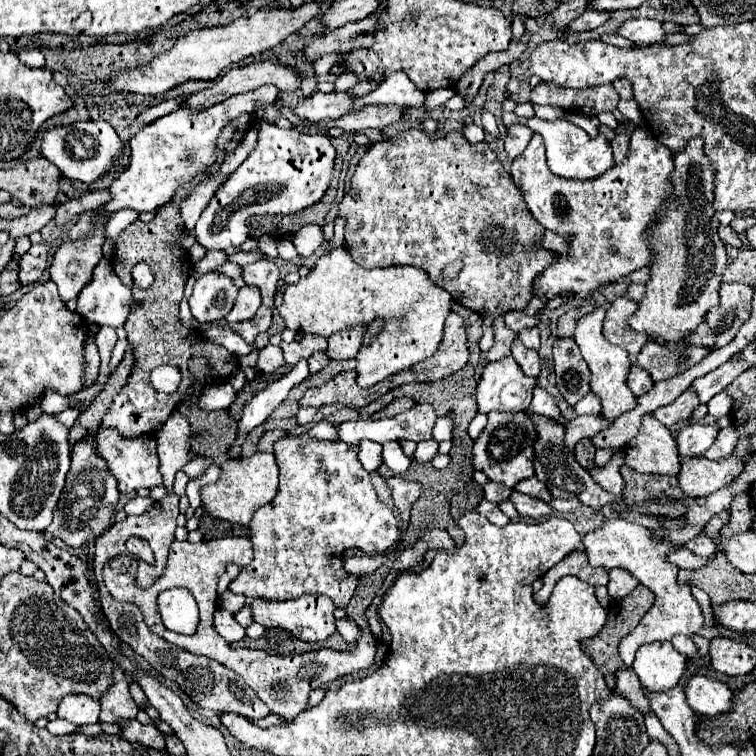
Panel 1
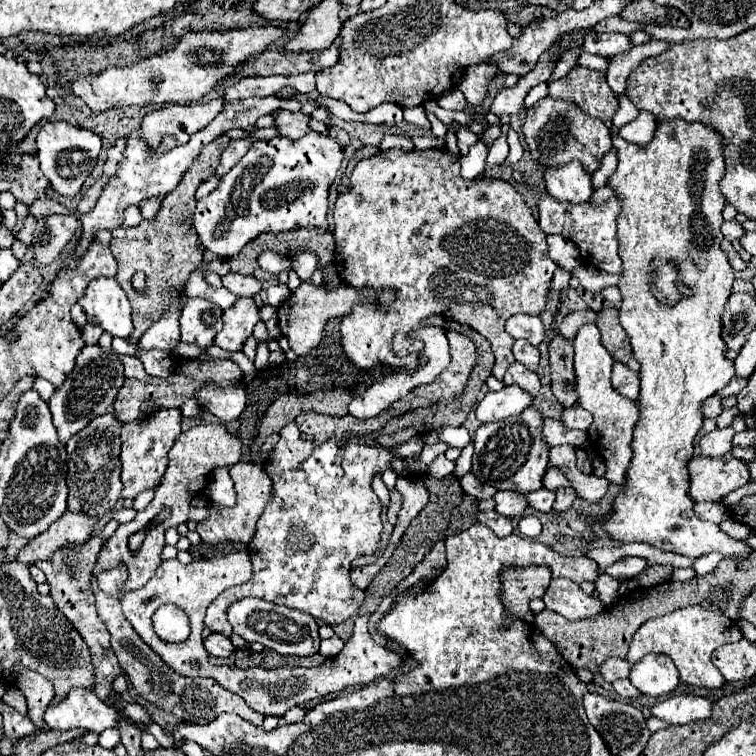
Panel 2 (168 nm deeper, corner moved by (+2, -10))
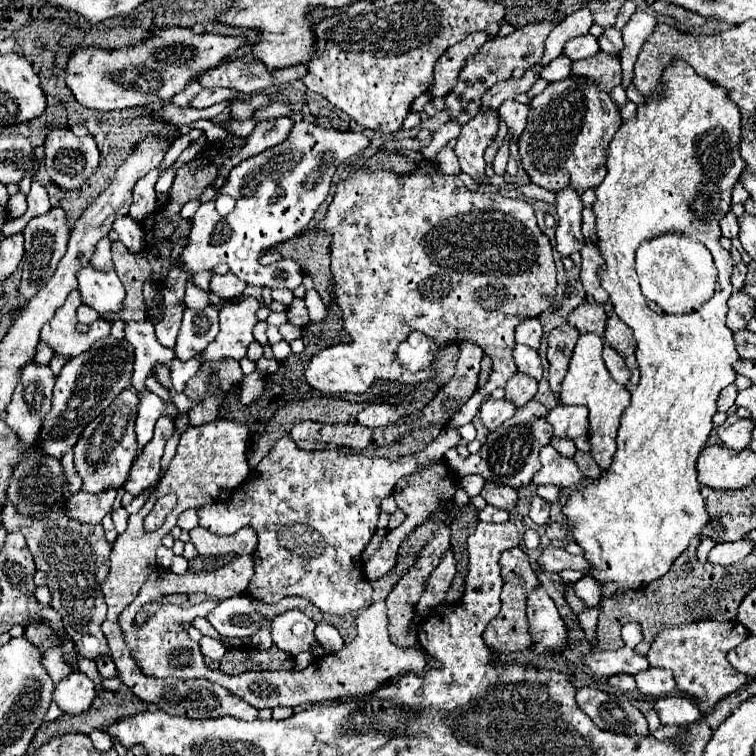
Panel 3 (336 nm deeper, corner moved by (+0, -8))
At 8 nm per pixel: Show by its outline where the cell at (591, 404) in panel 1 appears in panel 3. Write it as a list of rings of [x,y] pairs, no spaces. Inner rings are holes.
[[[559,404],[549,410],[547,420],[553,424],[553,436],[577,438],[587,434],[587,408]]]

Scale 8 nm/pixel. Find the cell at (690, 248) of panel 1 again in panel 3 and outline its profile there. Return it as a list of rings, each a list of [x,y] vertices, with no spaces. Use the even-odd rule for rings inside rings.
[[[675,60],[663,72],[663,82],[667,86],[663,98],[647,98],[647,102],[637,108],[637,116],[631,122],[621,124],[609,142],[609,172],[595,188],[597,200],[593,204],[599,236],[597,246],[607,264],[607,270],[599,274],[601,284],[615,306],[615,314],[633,330],[637,342],[635,358],[641,370],[639,384],[631,394],[631,406],[621,416],[617,452],[611,468],[597,482],[571,494],[563,506],[563,514],[569,518],[569,524],[573,524],[575,542],[585,550],[585,558],[595,568],[591,576],[605,584],[603,596],[613,596],[615,590],[625,588],[637,590],[661,578],[677,556],[685,552],[689,542],[701,534],[707,520],[707,510],[699,492],[695,462],[713,428],[711,418],[717,412],[717,396],[725,386],[733,384],[733,366],[739,360],[733,332],[725,324],[725,316],[729,312],[727,300],[733,294],[733,260],[731,254],[719,244],[719,222],[731,210],[731,190],[745,168],[745,162],[739,156],[741,116],[737,106],[727,100],[727,92],[723,88],[697,76],[695,70],[683,60]],[[659,234],[691,236],[693,240],[705,244],[713,254],[719,280],[713,298],[699,310],[689,314],[667,314],[641,294],[639,276],[633,268],[635,250],[643,240]]]

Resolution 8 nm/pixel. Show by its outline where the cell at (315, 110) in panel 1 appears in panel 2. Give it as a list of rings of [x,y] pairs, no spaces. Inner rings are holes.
[[[277,110],[273,114],[273,128],[279,132],[279,136],[299,140],[309,132],[309,116],[303,112],[287,112],[287,110]]]

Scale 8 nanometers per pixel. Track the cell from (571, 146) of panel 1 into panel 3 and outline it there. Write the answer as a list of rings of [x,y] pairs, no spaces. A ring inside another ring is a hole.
[[[561,188],[555,194],[555,210],[559,218],[555,248],[559,256],[565,258],[585,246],[585,238],[581,234],[581,194],[575,192],[575,188]]]

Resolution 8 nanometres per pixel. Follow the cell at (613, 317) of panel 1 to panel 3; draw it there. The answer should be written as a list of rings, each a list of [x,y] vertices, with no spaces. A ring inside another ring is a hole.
[[[611,312],[609,318],[607,318],[605,340],[609,342],[611,348],[615,348],[623,356],[625,364],[629,366],[629,370],[633,374],[633,380],[637,380],[639,368],[637,368],[637,362],[635,362],[635,356],[633,356],[633,352],[635,352],[635,338],[633,338],[631,328],[627,324],[623,324],[615,312]]]

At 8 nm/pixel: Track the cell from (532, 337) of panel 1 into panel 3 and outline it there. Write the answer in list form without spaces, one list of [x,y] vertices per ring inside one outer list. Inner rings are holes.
[[[515,344],[513,358],[515,358],[515,364],[517,364],[517,370],[519,370],[519,372],[529,374],[529,376],[533,376],[535,380],[541,380],[543,368],[541,368],[541,358],[539,358],[537,350],[527,348],[525,344]]]

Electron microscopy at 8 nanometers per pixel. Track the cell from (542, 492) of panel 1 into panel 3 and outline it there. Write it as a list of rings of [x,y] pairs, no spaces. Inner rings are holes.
[[[535,496],[533,502],[531,502],[531,510],[529,510],[529,518],[535,522],[535,524],[547,524],[547,518],[549,518],[549,502],[543,500],[541,496]]]

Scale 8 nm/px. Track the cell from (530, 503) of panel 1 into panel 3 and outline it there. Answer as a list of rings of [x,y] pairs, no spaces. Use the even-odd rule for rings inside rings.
[[[487,482],[481,496],[487,500],[487,504],[501,508],[501,510],[507,510],[507,512],[517,504],[517,492],[509,486],[495,484],[495,482]]]

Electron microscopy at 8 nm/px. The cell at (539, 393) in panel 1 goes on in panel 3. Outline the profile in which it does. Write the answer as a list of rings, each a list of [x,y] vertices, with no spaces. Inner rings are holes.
[[[551,438],[551,444],[553,444],[555,450],[561,452],[563,456],[573,456],[573,454],[577,452],[575,440],[555,440],[555,438]]]

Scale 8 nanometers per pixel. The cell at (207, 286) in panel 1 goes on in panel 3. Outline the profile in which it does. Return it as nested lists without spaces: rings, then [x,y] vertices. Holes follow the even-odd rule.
[[[209,304],[203,310],[187,308],[183,322],[177,334],[175,354],[181,360],[187,360],[203,352],[219,334],[219,308]]]

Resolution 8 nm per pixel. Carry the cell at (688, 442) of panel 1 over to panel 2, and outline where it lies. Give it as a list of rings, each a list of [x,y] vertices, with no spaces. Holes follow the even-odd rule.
[[[731,426],[717,428],[709,434],[705,434],[699,442],[701,456],[725,456],[733,448],[733,436],[735,436],[735,430]]]

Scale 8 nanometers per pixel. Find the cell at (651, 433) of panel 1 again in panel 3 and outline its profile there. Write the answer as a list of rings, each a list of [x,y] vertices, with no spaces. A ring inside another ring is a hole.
[[[595,332],[581,334],[577,340],[577,346],[573,350],[571,362],[569,362],[569,372],[561,384],[561,394],[559,400],[561,404],[583,404],[589,408],[589,442],[593,446],[591,456],[599,464],[599,468],[605,472],[611,466],[613,454],[617,450],[617,428],[619,428],[619,418],[627,404],[631,404],[631,394],[625,386],[617,384],[611,380],[603,358],[603,338],[595,336]]]

